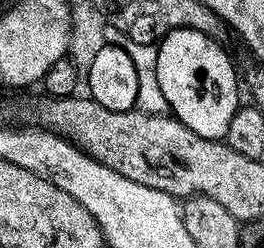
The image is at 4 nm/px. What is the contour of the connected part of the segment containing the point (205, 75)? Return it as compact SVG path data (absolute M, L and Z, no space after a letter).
M172 30L160 39L156 47L158 56L158 82L162 88L163 96L169 105L172 117L182 122L191 132L195 132L204 138L224 139L228 132L228 126L235 116L239 101L237 101L237 82L239 86L239 74L233 71L233 62L225 55L222 43L215 38L208 38L198 30Z

